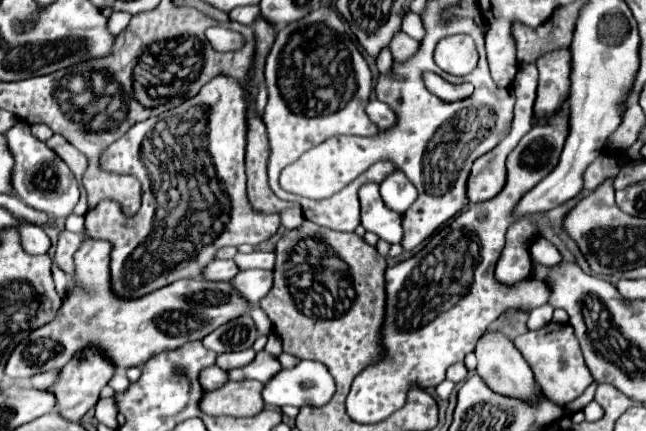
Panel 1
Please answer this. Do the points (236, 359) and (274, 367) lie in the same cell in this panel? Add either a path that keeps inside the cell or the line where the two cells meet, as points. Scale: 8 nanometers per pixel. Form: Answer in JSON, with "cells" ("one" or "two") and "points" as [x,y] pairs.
{"cells":"two","points":[[229,371],[235,370],[236,368],[246,367],[248,364],[250,364],[250,362],[252,362],[252,360],[254,360],[257,353]]}

